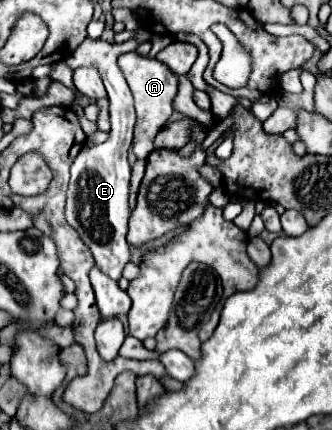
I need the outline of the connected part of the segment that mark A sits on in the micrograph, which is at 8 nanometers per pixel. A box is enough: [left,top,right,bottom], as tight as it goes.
[118,52,178,156]

